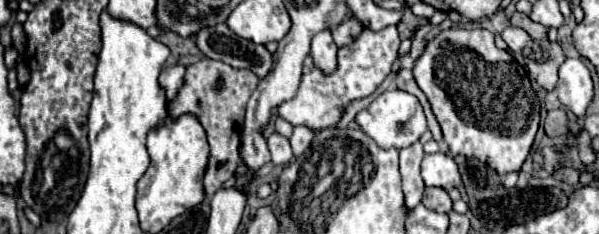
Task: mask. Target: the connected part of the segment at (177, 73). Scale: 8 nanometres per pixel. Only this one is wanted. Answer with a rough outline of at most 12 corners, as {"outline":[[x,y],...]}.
{"outline":[[184,66],[162,70],[160,84],[166,96],[178,92],[184,82]]}

